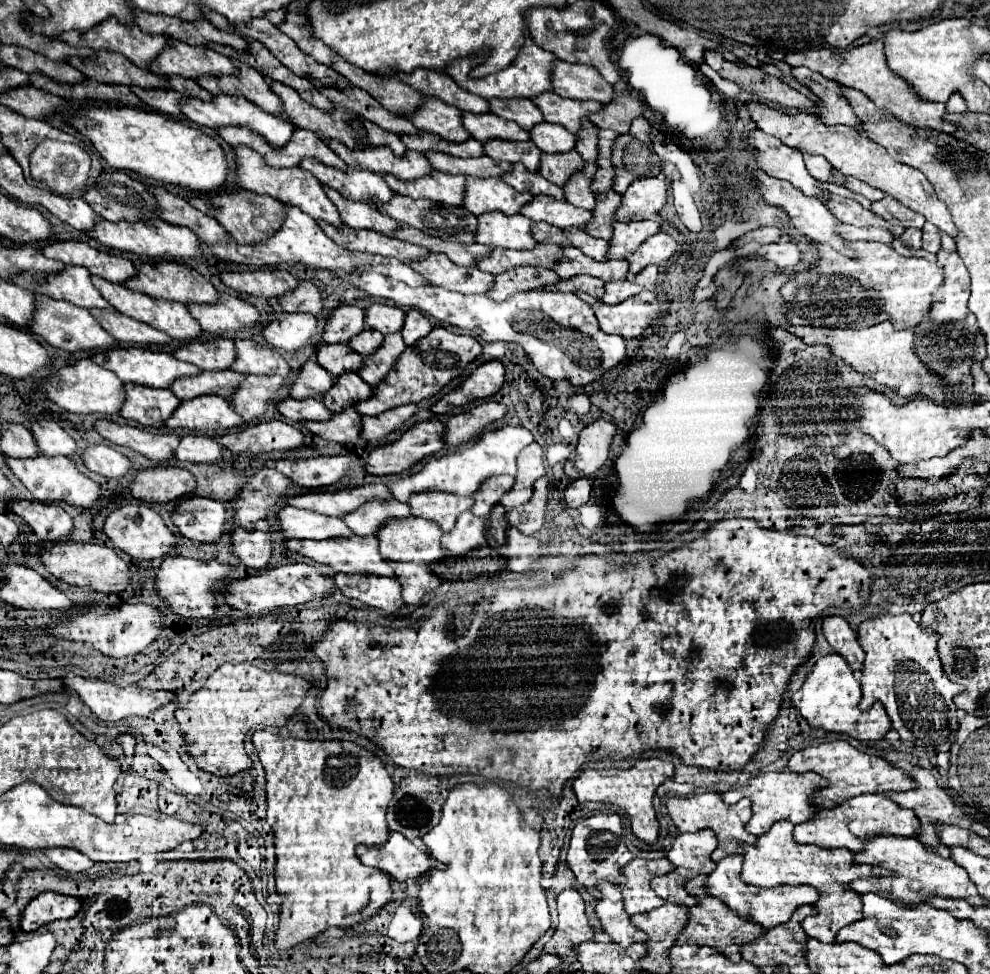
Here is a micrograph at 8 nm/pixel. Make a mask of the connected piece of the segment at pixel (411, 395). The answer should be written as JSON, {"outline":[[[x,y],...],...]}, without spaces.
{"outline":[[[444,327],[432,329],[428,337],[420,339],[416,345],[408,347],[400,359],[396,361],[396,371],[392,369],[388,377],[374,389],[372,397],[356,403],[356,411],[360,415],[380,415],[388,409],[408,405],[408,403],[420,403],[424,399],[434,397],[440,393],[454,377],[460,377],[468,363],[472,363],[476,357],[482,355],[482,345],[470,337],[470,335],[456,335],[446,331]]]}

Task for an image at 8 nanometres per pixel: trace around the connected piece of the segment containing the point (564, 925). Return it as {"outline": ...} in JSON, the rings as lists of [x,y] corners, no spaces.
{"outline":[[[564,889],[558,897],[558,935],[578,945],[594,937],[594,929],[588,925],[584,915],[584,901],[576,889]]]}

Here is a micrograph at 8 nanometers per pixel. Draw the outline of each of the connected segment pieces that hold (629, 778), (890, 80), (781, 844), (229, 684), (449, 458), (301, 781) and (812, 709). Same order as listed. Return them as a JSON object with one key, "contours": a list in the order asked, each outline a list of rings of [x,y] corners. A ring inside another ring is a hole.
{"contours":[[[[646,757],[646,759],[636,759],[636,763],[630,769],[608,769],[608,771],[584,769],[580,777],[574,781],[574,793],[580,803],[602,801],[602,803],[612,803],[624,809],[630,817],[632,833],[646,843],[654,843],[658,837],[658,821],[652,809],[652,797],[656,787],[672,775],[674,775],[674,765],[670,761],[664,761],[658,757]]],[[[874,39],[866,45],[858,45],[858,47],[848,49],[848,51],[842,51],[842,49],[810,49],[806,53],[788,53],[788,55],[782,57],[782,61],[786,61],[792,67],[804,65],[812,71],[822,73],[826,79],[838,81],[844,87],[854,87],[854,89],[866,93],[878,107],[886,107],[894,117],[910,123],[910,125],[922,125],[922,127],[938,129],[938,131],[944,131],[944,133],[954,133],[958,129],[958,125],[948,123],[944,119],[944,115],[946,115],[944,103],[924,101],[916,93],[916,89],[912,89],[912,85],[908,85],[908,81],[904,81],[902,77],[896,77],[896,73],[892,73],[888,69],[882,39]]],[[[778,821],[772,825],[772,829],[764,835],[758,837],[754,845],[750,843],[740,843],[744,849],[744,865],[740,879],[746,883],[770,887],[770,885],[780,885],[780,883],[806,883],[812,885],[820,893],[820,901],[814,905],[816,915],[806,917],[802,921],[804,931],[808,937],[814,937],[822,943],[834,943],[838,929],[862,919],[862,901],[860,895],[852,889],[846,887],[846,883],[870,875],[888,875],[888,871],[870,867],[870,865],[854,865],[854,857],[850,855],[852,851],[848,849],[824,849],[818,845],[798,845],[792,839],[792,829],[794,825],[788,821]]],[[[222,663],[202,689],[192,693],[186,707],[176,711],[180,729],[190,743],[188,753],[196,757],[198,767],[214,775],[234,775],[250,769],[244,737],[256,725],[282,727],[306,697],[310,683],[298,675],[280,671],[262,671],[250,663]]],[[[506,425],[502,429],[484,433],[480,441],[476,441],[470,447],[462,447],[456,453],[444,455],[444,457],[430,457],[422,471],[410,477],[404,477],[404,479],[390,481],[388,487],[392,489],[398,501],[408,501],[408,497],[416,493],[424,493],[424,491],[446,491],[446,493],[454,493],[460,497],[472,497],[476,489],[480,489],[480,481],[486,481],[488,477],[494,477],[494,475],[516,477],[516,457],[530,443],[534,443],[534,435],[526,427]]],[[[256,731],[254,737],[254,749],[260,757],[260,763],[264,765],[266,771],[266,797],[268,797],[268,825],[274,831],[274,845],[276,845],[276,891],[282,895],[282,911],[280,911],[280,925],[278,925],[278,933],[276,933],[276,947],[280,949],[288,949],[294,947],[296,943],[302,943],[310,937],[316,937],[318,933],[322,933],[328,927],[352,927],[358,921],[364,921],[366,917],[374,915],[388,899],[390,899],[390,877],[388,873],[380,871],[380,869],[372,869],[360,863],[360,859],[356,857],[354,849],[356,845],[377,846],[388,841],[388,823],[386,823],[386,809],[388,803],[394,795],[394,781],[388,775],[386,767],[382,765],[380,757],[376,757],[374,753],[370,753],[368,749],[364,749],[358,743],[352,741],[306,741],[306,739],[280,739],[276,733],[270,731]]],[[[830,653],[816,661],[812,671],[806,675],[806,681],[800,687],[800,691],[796,691],[792,695],[792,705],[808,721],[810,727],[846,733],[860,741],[882,739],[886,735],[886,731],[892,727],[884,705],[880,701],[876,701],[868,711],[860,711],[858,709],[860,699],[862,699],[862,689],[850,669],[850,665],[838,653]]]]}

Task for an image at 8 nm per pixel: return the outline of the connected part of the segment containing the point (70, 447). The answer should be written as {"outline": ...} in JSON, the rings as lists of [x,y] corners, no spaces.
{"outline":[[[38,421],[30,427],[40,451],[50,457],[72,457],[74,453],[80,453],[78,443],[54,421]]]}

